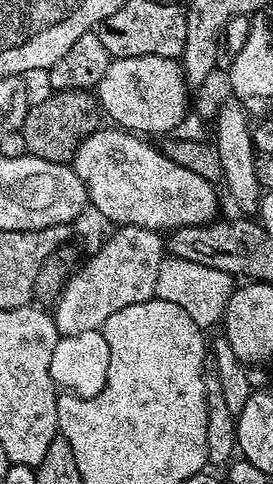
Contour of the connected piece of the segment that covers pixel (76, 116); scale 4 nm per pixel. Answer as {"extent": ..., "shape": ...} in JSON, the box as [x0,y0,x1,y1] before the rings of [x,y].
{"extent":[21,91,100,164],"shape":[[[55,91],[47,94],[47,99],[42,99],[33,104],[28,113],[28,117],[24,117],[24,125],[21,133],[24,142],[27,145],[29,154],[40,157],[44,161],[52,161],[53,163],[69,164],[74,157],[74,150],[81,145],[93,131],[99,130],[98,115],[100,116],[100,104],[97,94],[90,91]]]}

